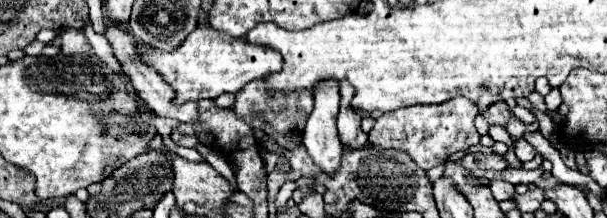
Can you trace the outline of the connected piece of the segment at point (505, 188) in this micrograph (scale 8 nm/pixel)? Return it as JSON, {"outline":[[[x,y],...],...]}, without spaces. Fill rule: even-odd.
{"outline":[[[486,181],[486,185],[490,185],[496,201],[512,199],[512,193],[514,193],[514,185],[512,183],[506,183],[506,181]]]}

